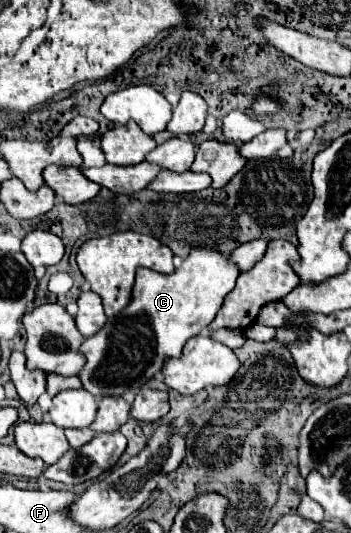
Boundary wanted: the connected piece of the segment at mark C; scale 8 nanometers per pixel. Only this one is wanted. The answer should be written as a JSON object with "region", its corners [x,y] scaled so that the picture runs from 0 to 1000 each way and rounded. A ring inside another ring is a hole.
{"region":[[[550,465],[487,514],[396,503],[373,570],[236,642],[236,664],[248,668],[248,683],[225,702],[236,728],[271,743],[345,743],[368,728],[402,728],[459,694],[470,672],[516,668],[521,645],[601,608],[675,518],[681,499],[601,465]]]}

